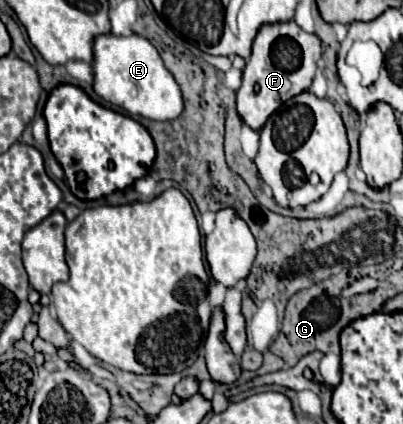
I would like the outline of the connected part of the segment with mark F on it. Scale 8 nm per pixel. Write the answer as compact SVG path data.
M294 20L264 24L252 44L252 56L244 66L242 86L236 92L236 108L246 126L260 132L270 114L288 102L292 96L306 92L316 74L316 60L322 56L322 44L318 36L308 34L296 26Z

